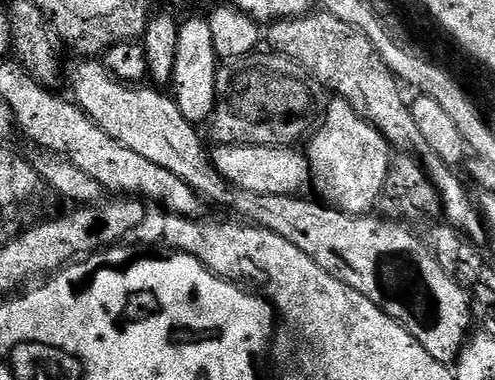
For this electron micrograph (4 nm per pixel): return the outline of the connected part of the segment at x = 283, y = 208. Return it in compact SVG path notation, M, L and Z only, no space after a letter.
M78 60L78 63L76 63L74 66L74 71L72 71L71 74L69 71L68 82L69 78L71 90L71 92L69 91L69 93L72 95L73 101L76 103L76 105L78 105L81 108L83 112L86 113L86 115L90 117L92 121L94 121L97 124L97 126L99 126L100 128L104 128L104 132L108 132L108 136L112 136L112 140L120 140L120 144L124 144L124 148L132 148L132 152L136 152L137 154L139 154L139 156L144 156L144 160L152 160L152 164L160 164L160 168L168 168L168 172L172 172L180 180L184 180L184 184L188 184L189 186L191 186L191 188L193 188L193 190L196 193L201 195L201 197L204 200L207 200L209 203L210 201L216 202L218 205L224 206L228 210L232 210L234 213L236 213L233 215L236 215L239 219L245 220L247 223L253 224L255 226L263 226L263 228L265 228L265 230L267 230L268 232L276 232L276 236L284 236L284 240L288 240L288 244L296 244L296 248L300 248L300 252L305 252L311 260L316 260L316 264L320 264L320 268L324 268L324 272L328 272L328 276L336 276L336 280L340 280L344 284L348 284L348 288L356 288L356 292L360 292L360 296L368 296L368 300L372 300L372 304L376 304L377 306L379 306L379 308L381 308L383 312L385 312L388 316L392 316L392 320L396 320L408 332L412 332L412 336L416 336L416 340L420 340L420 344L424 344L424 348L427 349L427 351L431 353L432 356L436 356L436 360L440 360L441 362L445 362L447 364L457 363L458 356L459 354L461 354L463 346L466 345L468 339L471 337L472 334L472 329L470 330L470 310L472 311L472 299L470 295L464 292L464 288L460 288L460 284L456 284L456 280L452 280L452 276L448 276L448 272L444 272L444 268L440 265L440 263L438 263L438 261L436 260L436 256L432 251L430 251L430 247L426 245L425 241L423 241L423 239L419 237L419 235L417 238L417 236L414 235L408 227L401 226L401 224L406 224L403 224L401 221L398 221L399 223L385 222L384 219L374 218L375 216L371 216L370 214L343 214L341 210L335 210L333 206L327 206L323 204L321 201L313 200L314 202L309 202L308 199L302 198L306 196L291 196L288 194L281 194L280 196L264 196L263 194L257 194L256 192L244 192L244 188L236 188L232 185L231 182L226 182L224 180L224 176L220 176L220 172L216 172L216 168L214 167L211 155L208 153L208 150L205 150L205 148L202 147L202 138L200 135L198 135L199 127L195 125L195 123L189 122L188 120L184 120L184 112L180 112L180 108L178 107L178 105L176 105L173 97L171 97L169 93L161 94L161 92L158 90L149 90L149 88L146 87L146 84L127 84L125 82L122 82L118 78L114 77L114 75L111 74L110 71L102 65L101 61L98 60Z

